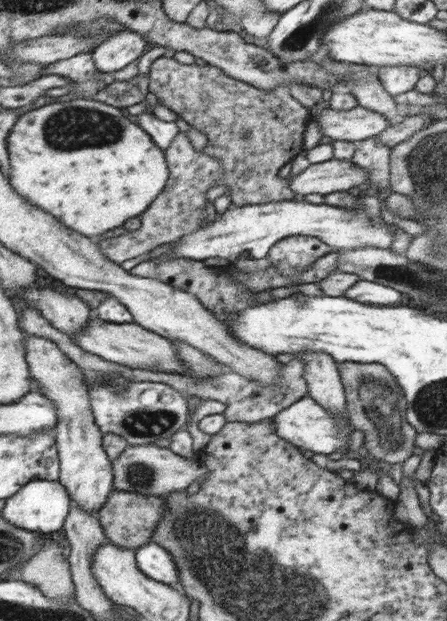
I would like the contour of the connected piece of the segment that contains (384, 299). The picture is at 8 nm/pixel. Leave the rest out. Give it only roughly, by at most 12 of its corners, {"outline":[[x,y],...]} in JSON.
{"outline":[[360,279],[342,296],[371,306],[400,301],[394,289]]}

